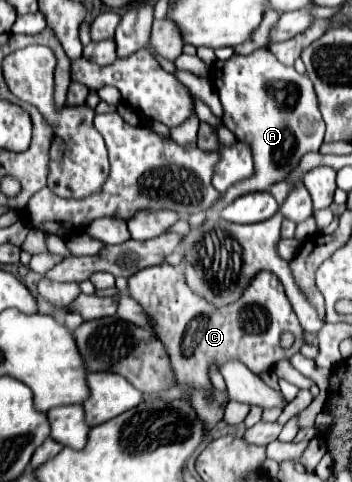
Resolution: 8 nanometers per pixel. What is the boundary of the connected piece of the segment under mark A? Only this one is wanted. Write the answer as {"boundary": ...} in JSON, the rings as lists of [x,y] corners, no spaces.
{"boundary":[[[256,49],[250,55],[232,55],[222,63],[220,69],[212,71],[214,87],[220,95],[224,125],[252,149],[254,175],[246,181],[236,183],[216,207],[232,203],[236,197],[252,191],[268,191],[276,181],[284,181],[292,167],[298,165],[300,157],[318,151],[324,139],[324,121],[318,109],[312,81],[300,75],[294,67],[282,65],[270,53],[270,49]]]}

